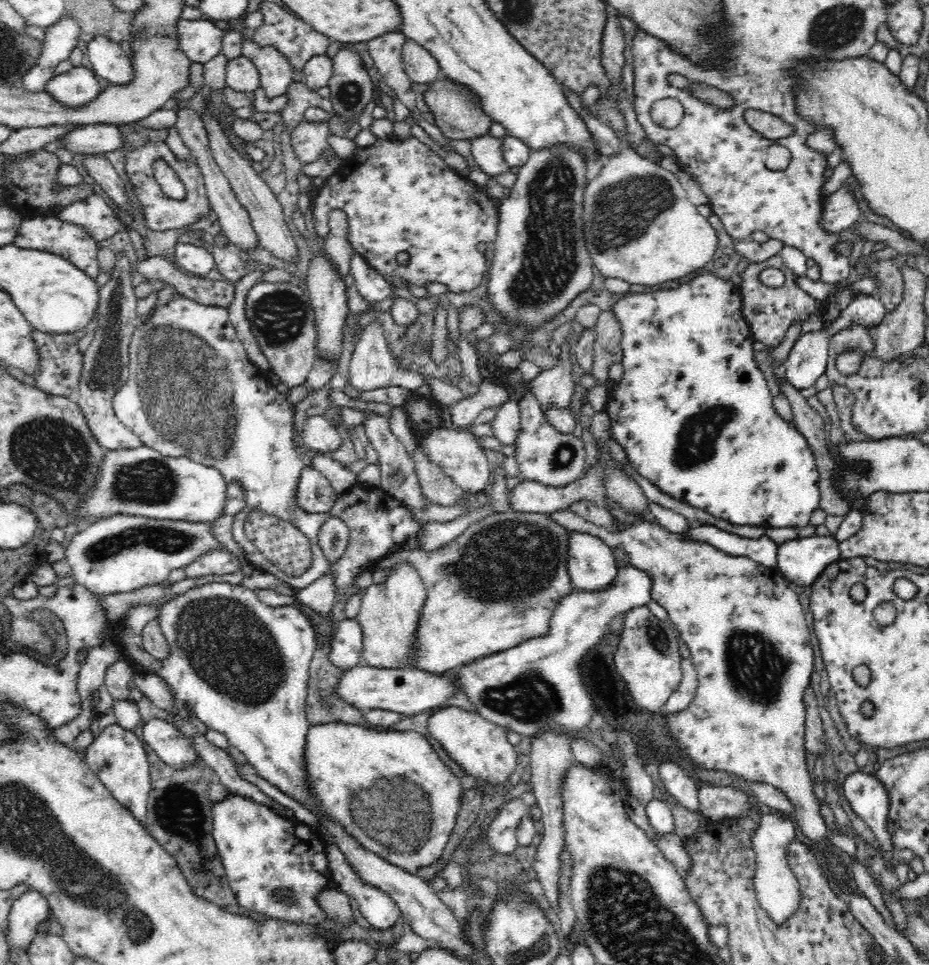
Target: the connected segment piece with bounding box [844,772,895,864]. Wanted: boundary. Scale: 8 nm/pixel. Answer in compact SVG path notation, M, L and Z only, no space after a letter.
M854 772L846 778L844 794L854 812L871 827L883 849L883 858L894 864L894 859L891 858L892 834L886 823L891 804L887 787L876 775Z

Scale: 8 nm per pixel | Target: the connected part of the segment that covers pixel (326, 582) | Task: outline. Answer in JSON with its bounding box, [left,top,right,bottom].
[294,576,338,617]

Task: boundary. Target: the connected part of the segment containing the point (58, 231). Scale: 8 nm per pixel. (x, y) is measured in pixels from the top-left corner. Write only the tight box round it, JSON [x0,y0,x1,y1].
[12,215,100,280]

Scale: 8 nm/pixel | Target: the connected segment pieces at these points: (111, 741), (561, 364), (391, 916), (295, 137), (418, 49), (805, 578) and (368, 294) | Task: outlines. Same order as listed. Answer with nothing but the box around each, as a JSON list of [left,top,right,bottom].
[[82,724,152,824],[526,344,575,413],[327,843,402,931],[292,122,328,164],[401,39,440,83],[776,536,841,586],[349,255,392,308]]

